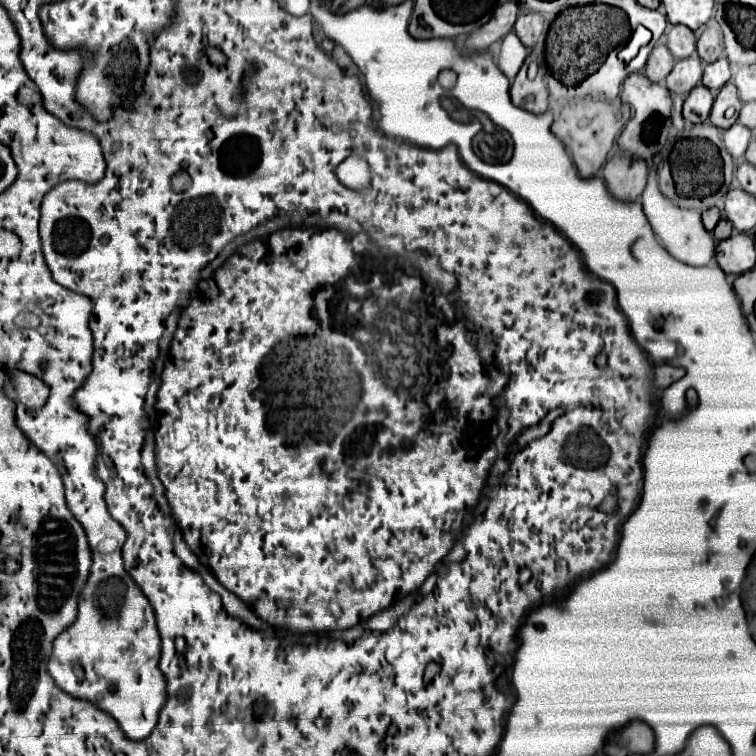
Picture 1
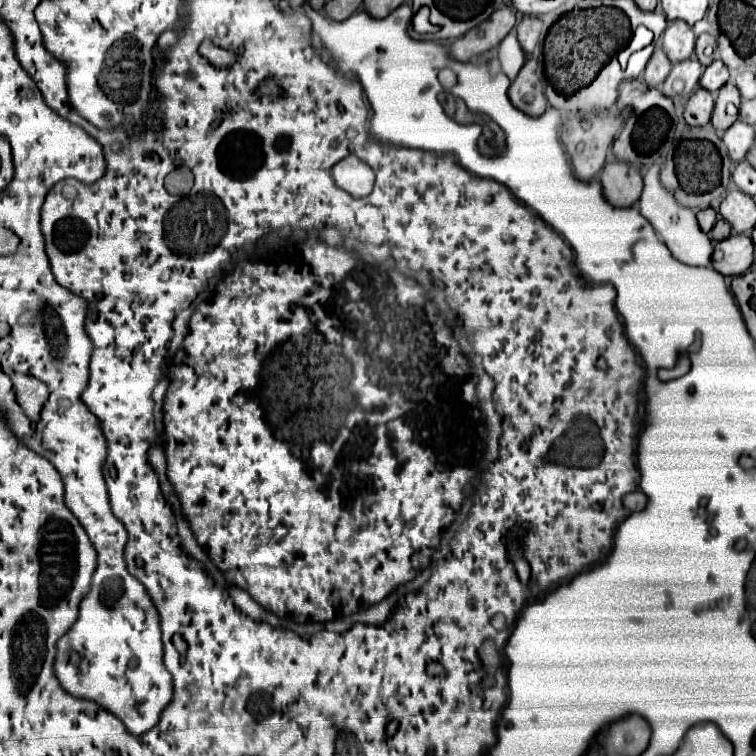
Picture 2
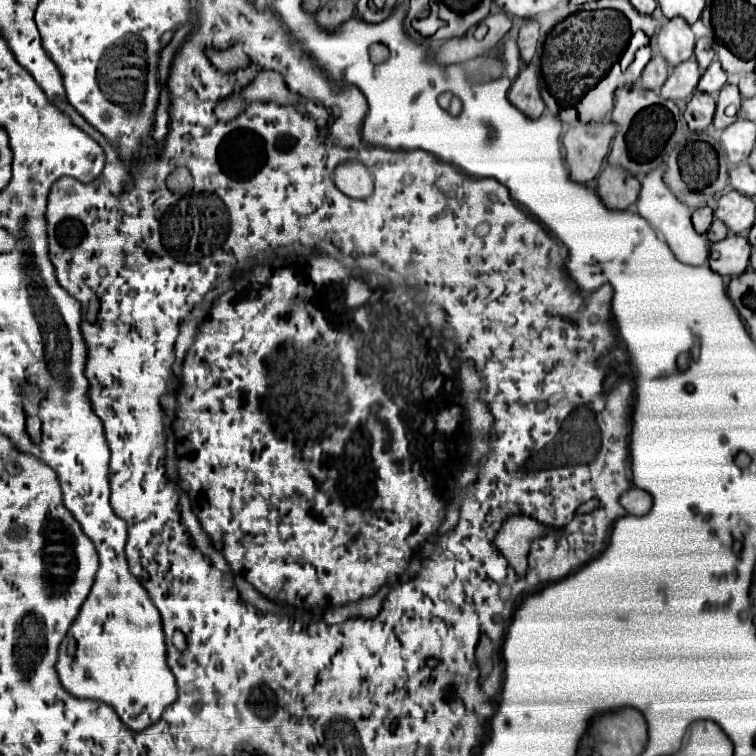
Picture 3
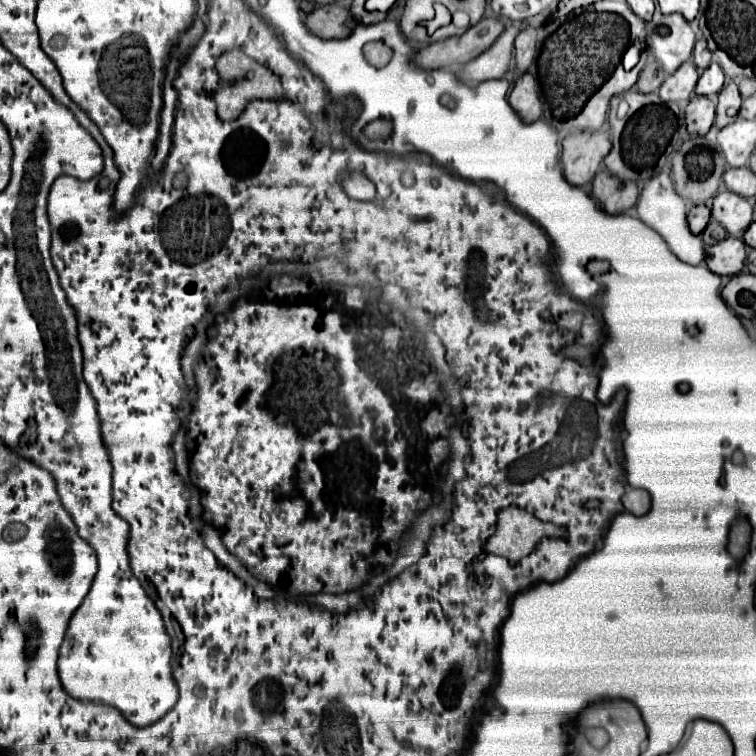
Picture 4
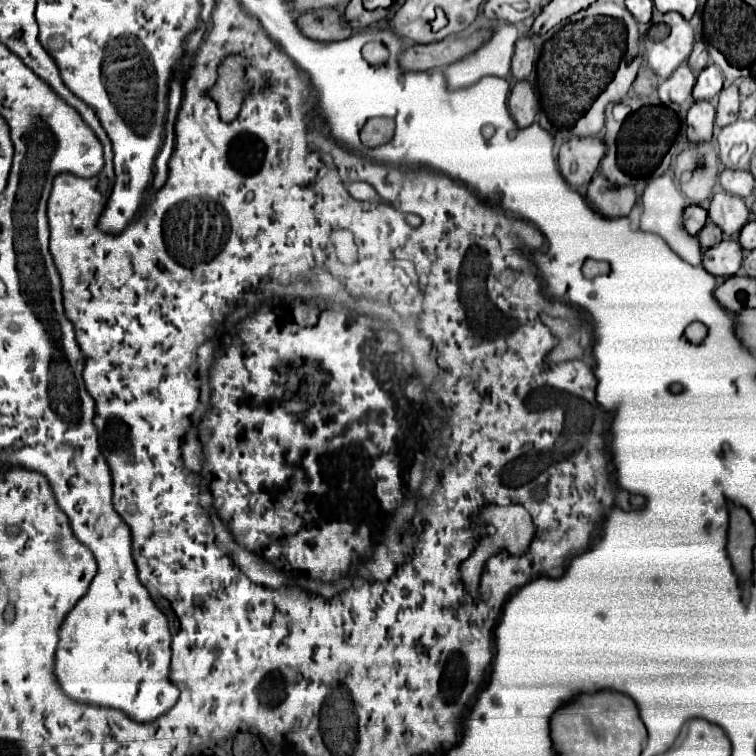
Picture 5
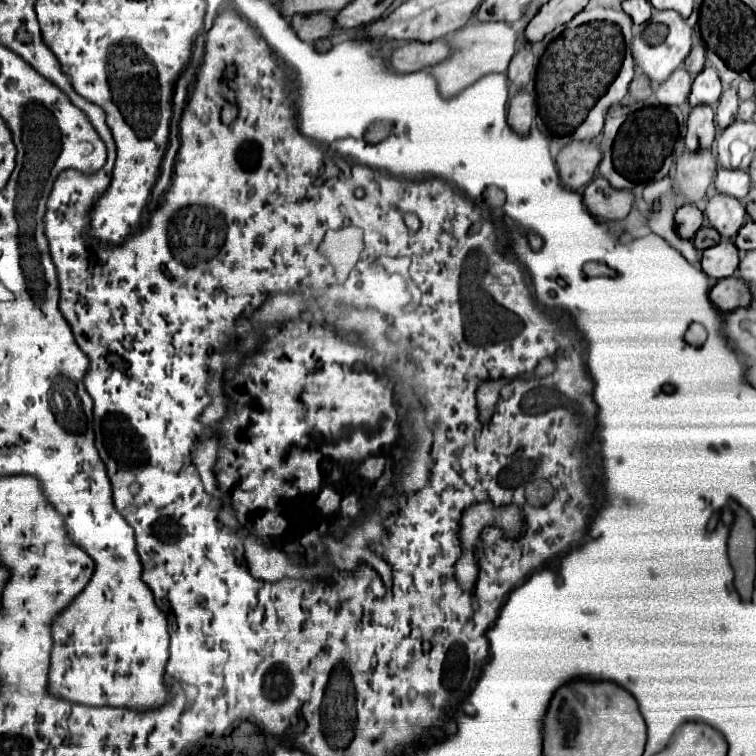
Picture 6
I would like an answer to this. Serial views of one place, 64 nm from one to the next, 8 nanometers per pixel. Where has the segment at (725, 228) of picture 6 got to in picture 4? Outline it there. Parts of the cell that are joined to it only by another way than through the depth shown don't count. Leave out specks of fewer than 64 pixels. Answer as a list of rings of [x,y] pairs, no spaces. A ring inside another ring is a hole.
[[[720,192],[714,198],[712,206],[712,218],[716,218],[730,236],[740,238],[744,230],[752,224],[754,206],[748,198],[736,194],[736,192]]]

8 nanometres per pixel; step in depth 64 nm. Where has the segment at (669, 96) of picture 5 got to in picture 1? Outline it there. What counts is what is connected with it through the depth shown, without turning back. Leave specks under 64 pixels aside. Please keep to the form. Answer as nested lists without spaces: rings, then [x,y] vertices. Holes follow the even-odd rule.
[[[698,54],[678,60],[666,78],[666,86],[672,94],[686,96],[696,84],[702,82],[702,72],[704,72],[704,62],[700,60]]]

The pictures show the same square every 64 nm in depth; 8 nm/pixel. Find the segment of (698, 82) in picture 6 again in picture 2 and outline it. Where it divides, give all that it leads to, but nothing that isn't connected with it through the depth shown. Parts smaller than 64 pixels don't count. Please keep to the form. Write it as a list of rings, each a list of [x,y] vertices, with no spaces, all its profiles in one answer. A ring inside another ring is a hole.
[[[714,60],[714,62],[704,70],[704,76],[702,76],[702,80],[700,80],[702,88],[706,88],[706,90],[710,90],[710,92],[720,90],[720,86],[716,86],[716,74],[728,78],[728,68],[724,66],[722,60]],[[718,70],[720,70],[720,72],[718,72]]]

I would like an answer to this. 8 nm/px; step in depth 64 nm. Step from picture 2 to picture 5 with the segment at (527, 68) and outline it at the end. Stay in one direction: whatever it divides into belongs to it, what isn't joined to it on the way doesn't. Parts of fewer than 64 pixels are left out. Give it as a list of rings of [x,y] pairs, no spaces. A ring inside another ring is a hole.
[[[520,80],[514,84],[508,98],[508,106],[512,118],[520,128],[526,128],[536,120],[536,114],[540,110],[540,100],[528,80]]]

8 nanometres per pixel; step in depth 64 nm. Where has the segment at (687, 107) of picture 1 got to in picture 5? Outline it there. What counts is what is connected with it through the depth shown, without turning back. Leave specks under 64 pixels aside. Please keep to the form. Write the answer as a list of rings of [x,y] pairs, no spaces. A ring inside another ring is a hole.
[[[698,100],[688,110],[688,138],[690,142],[704,142],[712,138],[714,104],[710,100]]]

